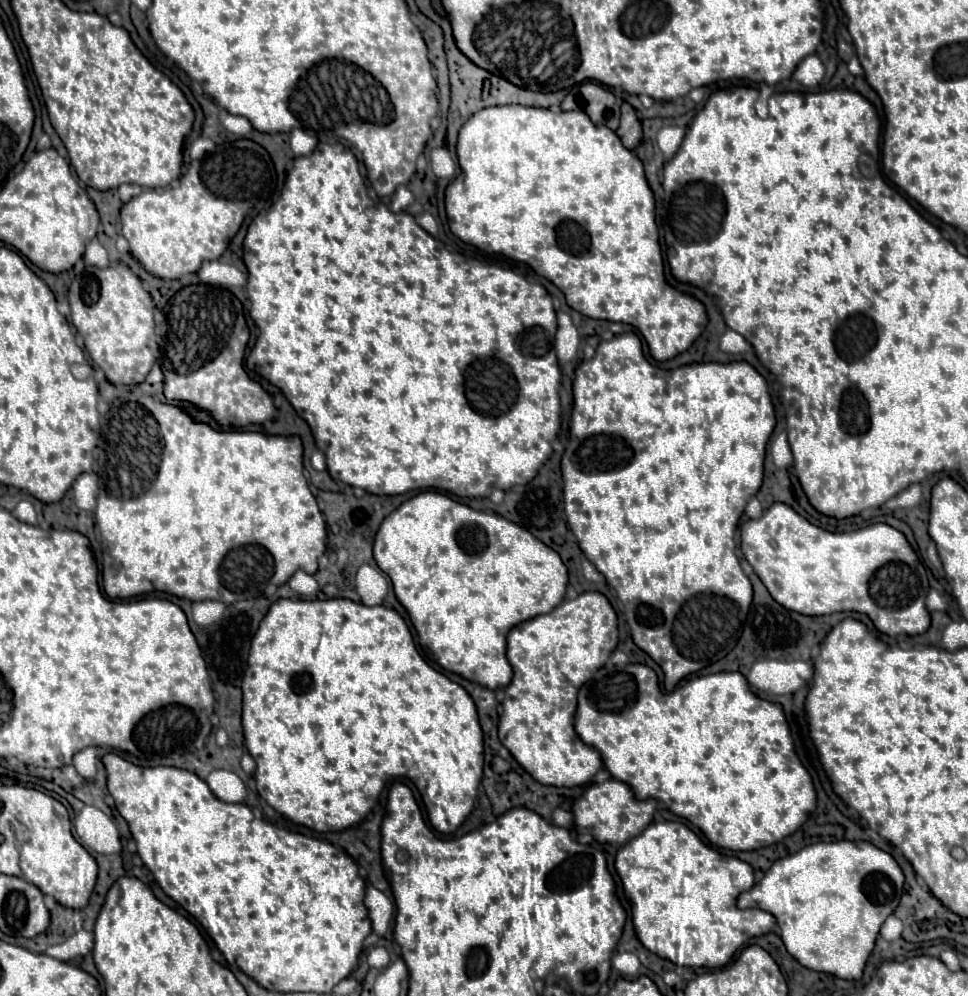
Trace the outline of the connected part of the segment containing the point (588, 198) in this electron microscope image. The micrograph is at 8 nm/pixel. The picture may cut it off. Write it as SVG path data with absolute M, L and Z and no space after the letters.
M502 105L502 107L486 107L478 113L474 113L460 129L458 135L458 163L460 163L460 175L448 185L446 189L446 215L450 231L460 237L464 243L474 245L486 253L502 253L510 259L522 261L530 265L538 275L550 279L564 295L566 303L580 311L582 315L588 315L592 319L606 319L606 321L622 321L634 325L642 337L646 339L650 347L650 355L656 361L666 361L676 357L678 353L686 351L704 331L708 323L706 307L694 299L688 293L682 293L674 289L670 283L666 283L664 277L664 261L660 251L660 235L656 227L656 213L654 213L654 193L648 187L644 165L642 161L622 145L620 137L608 129L606 125L596 125L590 121L590 117L584 111L560 111L552 113L550 109L542 107L524 107L524 105Z

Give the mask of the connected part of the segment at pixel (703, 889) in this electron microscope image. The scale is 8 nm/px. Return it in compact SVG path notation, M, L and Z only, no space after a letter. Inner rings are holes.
M674 821L650 823L644 833L630 839L618 851L616 871L622 879L624 895L632 905L632 921L638 939L648 951L676 965L712 969L722 967L734 957L734 953L744 945L744 941L766 935L770 931L778 931L776 917L772 913L766 913L762 909L736 907L738 895L754 887L754 869L738 857L728 857L712 849L684 823Z

